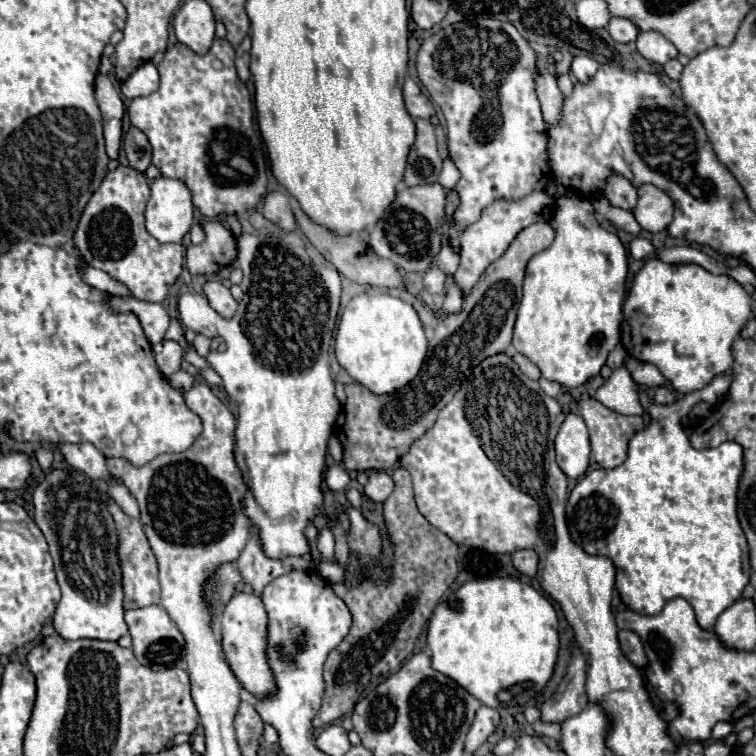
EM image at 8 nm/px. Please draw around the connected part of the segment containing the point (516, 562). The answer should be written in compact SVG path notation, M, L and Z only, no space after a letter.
M522 549L522 551L514 551L512 553L512 565L528 575L528 577L534 577L536 571L538 571L538 555L532 551L532 549Z

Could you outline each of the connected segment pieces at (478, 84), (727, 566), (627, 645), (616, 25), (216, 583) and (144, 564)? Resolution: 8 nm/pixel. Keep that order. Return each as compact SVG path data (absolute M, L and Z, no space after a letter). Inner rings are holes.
M462 21L444 27L440 33L434 33L422 43L416 59L416 69L418 79L428 89L432 101L438 103L444 113L450 157L462 173L460 181L454 187L460 195L460 207L454 213L456 223L450 227L452 247L460 251L456 239L458 233L466 225L478 221L484 207L492 205L492 201L498 199L520 201L534 189L544 191L546 183L552 179L552 167L546 153L548 135L540 113L540 101L536 97L536 51L510 23L502 29L502 35L496 33L490 37L488 29Z
M720 375L716 377L709 385L688 393L684 399L672 403L672 405L650 405L648 407L648 415L650 415L650 423L646 429L642 429L640 433L636 433L630 443L628 443L628 459L616 467L616 469L596 469L596 471L590 471L584 475L584 479L580 479L576 483L576 487L572 489L570 497L568 497L568 505L566 505L566 521L568 521L568 531L570 531L570 537L588 553L596 553L596 555L604 555L608 559L612 559L614 567L616 567L616 589L622 597L622 601L630 607L630 609L636 609L636 613L640 615L656 615L662 611L664 603L674 599L674 597L684 597L696 611L696 619L700 623L702 629L712 629L718 615L730 607L736 599L740 599L742 591L744 591L744 585L750 581L750 561L748 561L748 545L746 545L746 537L744 537L744 531L740 527L740 521L738 521L738 513L736 513L736 489L738 489L738 483L740 483L740 473L742 473L742 467L744 467L744 457L742 457L742 449L740 445L736 445L734 441L728 441L728 443L722 443L720 447L714 447L714 449L694 449L688 441L688 435L684 433L682 425L680 425L680 415L688 415L692 405L700 401L708 402L711 406L716 406L718 402L722 401L722 397L726 395L728 391L728 385L730 385L730 377L728 375Z
M628 631L628 633L622 633L620 637L620 643L622 643L622 649L628 657L628 661L636 667L646 667L646 655L644 655L644 647L642 647L642 641L636 633Z
M622 17L610 19L608 33L612 35L614 41L620 41L620 43L630 43L630 41L636 41L638 37L638 29L628 19L622 19Z
M224 563L220 565L220 569L216 569L216 573L212 573L212 577L204 583L204 601L208 601L210 605L210 615L212 615L212 623L218 621L222 617L224 605L232 599L232 595L236 593L238 583L242 581L238 569L234 567L234 563Z
M102 493L102 499L108 503L108 509L116 521L118 533L120 533L120 565L122 565L122 585L124 585L124 609L140 609L148 605L158 605L160 603L160 583L158 583L158 567L156 567L156 557L148 545L148 539L142 531L140 521L128 517L106 493Z

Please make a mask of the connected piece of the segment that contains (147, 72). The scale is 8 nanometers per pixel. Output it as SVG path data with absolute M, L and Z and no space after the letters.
M144 63L122 83L122 93L128 99L136 99L136 97L154 93L158 89L158 85L160 85L160 75L158 75L156 65Z

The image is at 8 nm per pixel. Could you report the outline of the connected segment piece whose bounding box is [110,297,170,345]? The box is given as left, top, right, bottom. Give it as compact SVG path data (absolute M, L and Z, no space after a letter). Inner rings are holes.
M110 297L110 305L114 311L122 311L122 313L132 311L138 317L138 321L140 321L140 325L142 325L142 329L152 345L164 339L168 325L170 325L170 315L160 303L140 301L134 297L130 297L130 299Z

